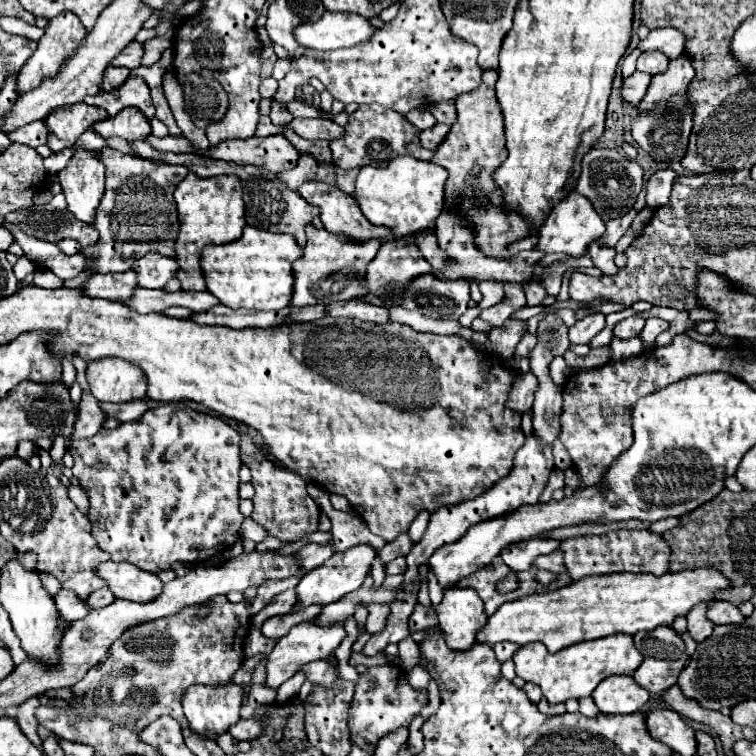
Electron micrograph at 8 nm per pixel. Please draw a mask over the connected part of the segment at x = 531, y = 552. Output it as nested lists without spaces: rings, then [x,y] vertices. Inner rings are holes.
[[[538,538],[538,540],[524,540],[522,544],[514,544],[514,548],[504,548],[500,556],[514,572],[518,572],[518,570],[530,570],[532,562],[540,554],[550,554],[556,548],[558,548],[558,540]]]

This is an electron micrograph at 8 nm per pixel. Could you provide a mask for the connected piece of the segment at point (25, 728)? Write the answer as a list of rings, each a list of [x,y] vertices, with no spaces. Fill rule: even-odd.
[[[38,698],[26,700],[26,702],[20,706],[20,710],[18,710],[18,714],[16,714],[16,720],[20,722],[22,732],[34,742],[34,746],[42,750],[42,738],[38,736],[38,730],[36,730],[36,728],[38,728],[38,722],[36,722],[36,716],[34,716],[34,712],[36,712],[38,706],[40,706],[40,700],[38,700]]]

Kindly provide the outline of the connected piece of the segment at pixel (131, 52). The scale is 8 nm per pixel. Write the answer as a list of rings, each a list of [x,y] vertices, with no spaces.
[[[130,42],[110,64],[112,66],[126,66],[126,68],[136,68],[136,66],[140,66],[140,60],[142,60],[142,54],[144,54],[144,50],[142,50],[142,44],[138,44],[138,42]]]

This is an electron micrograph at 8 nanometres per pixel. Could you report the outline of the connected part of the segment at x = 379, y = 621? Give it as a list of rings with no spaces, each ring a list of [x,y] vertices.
[[[374,606],[374,608],[368,608],[370,614],[368,614],[368,622],[366,622],[366,630],[376,634],[376,632],[382,632],[382,628],[386,628],[386,620],[388,620],[388,614],[390,610],[388,608],[382,608],[382,606]]]

